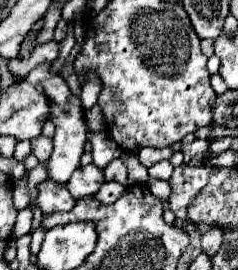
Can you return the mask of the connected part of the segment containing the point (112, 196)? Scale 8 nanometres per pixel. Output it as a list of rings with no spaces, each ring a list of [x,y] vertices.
[[[104,183],[94,197],[96,197],[100,203],[112,203],[112,201],[116,201],[116,199],[122,195],[124,189],[126,189],[126,187],[118,185],[118,183]]]

